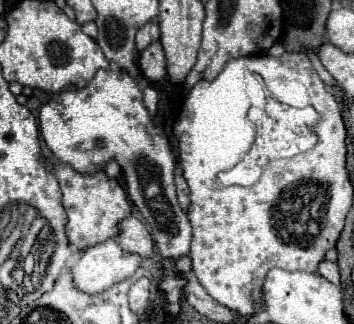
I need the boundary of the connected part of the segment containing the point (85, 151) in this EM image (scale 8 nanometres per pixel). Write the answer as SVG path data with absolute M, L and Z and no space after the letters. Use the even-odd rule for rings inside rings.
M117 68L99 70L83 88L57 92L43 104L39 126L53 156L69 164L75 172L97 172L105 168L105 160L115 160L121 166L129 198L151 226L161 256L181 258L189 254L191 224L175 196L175 158L171 154L171 144L169 138L159 134L153 126L143 104L143 92L131 74Z

